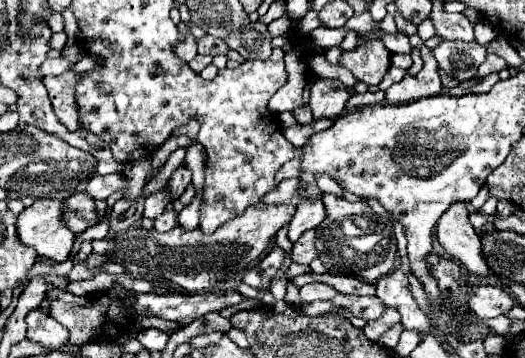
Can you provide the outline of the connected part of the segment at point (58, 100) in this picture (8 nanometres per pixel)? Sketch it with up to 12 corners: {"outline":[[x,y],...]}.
{"outline":[[69,70],[45,76],[53,112],[69,130],[79,130],[73,86],[79,74]]}

